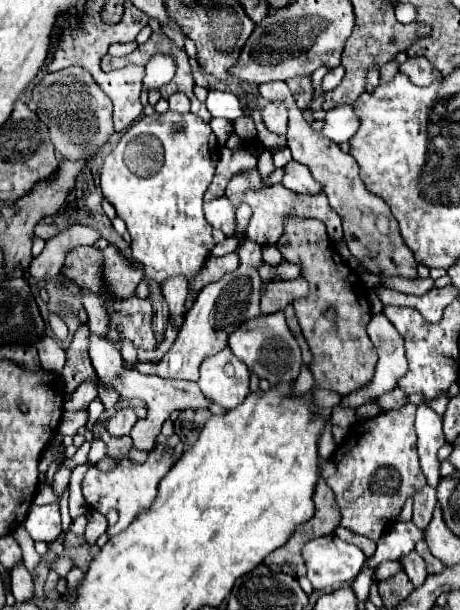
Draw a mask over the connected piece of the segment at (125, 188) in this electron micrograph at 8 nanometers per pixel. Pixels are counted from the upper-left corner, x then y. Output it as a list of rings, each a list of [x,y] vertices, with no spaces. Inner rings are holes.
[[[168,111],[164,115],[156,113],[154,117],[140,117],[104,159],[100,173],[102,193],[128,227],[134,259],[144,265],[146,275],[156,283],[174,275],[184,275],[190,281],[214,247],[212,227],[202,211],[202,197],[214,177],[218,153],[220,147],[216,135],[206,121],[192,113],[180,115]],[[174,125],[184,125],[184,131],[174,133]],[[136,135],[156,135],[160,139],[164,147],[164,165],[160,167],[158,177],[138,177],[126,167],[124,149]]]

